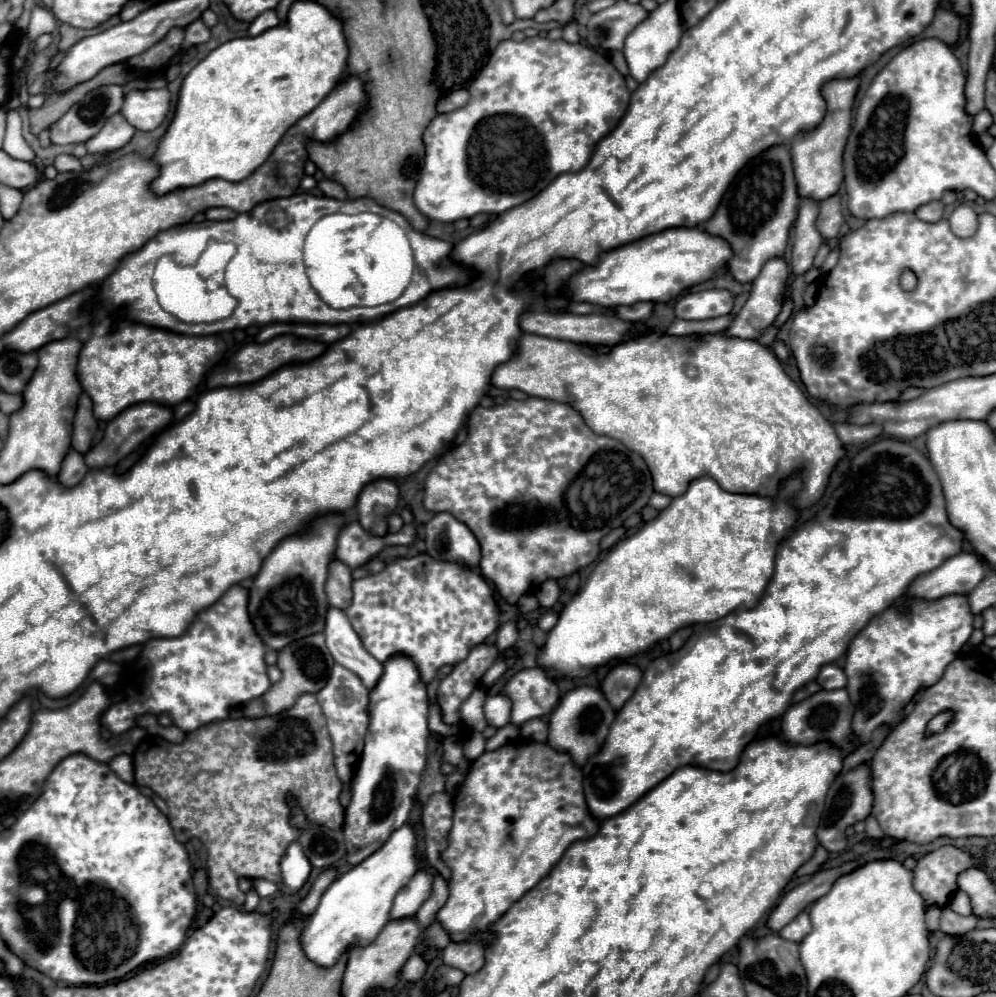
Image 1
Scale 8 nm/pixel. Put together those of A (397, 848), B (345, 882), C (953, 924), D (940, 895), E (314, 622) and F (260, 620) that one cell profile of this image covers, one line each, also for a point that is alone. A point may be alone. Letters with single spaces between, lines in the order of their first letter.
A B
C
D
E F

